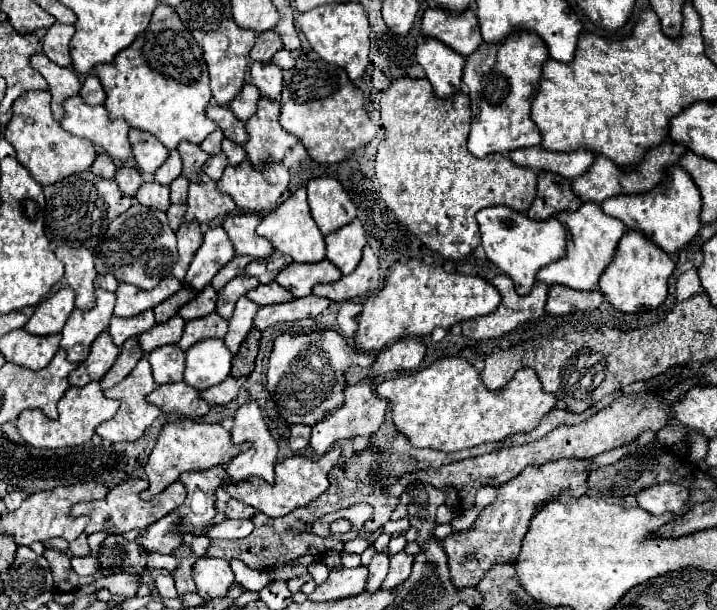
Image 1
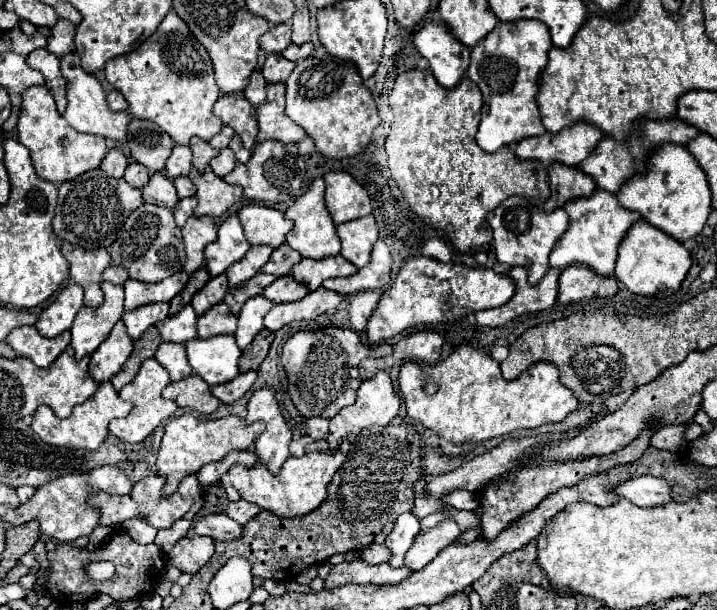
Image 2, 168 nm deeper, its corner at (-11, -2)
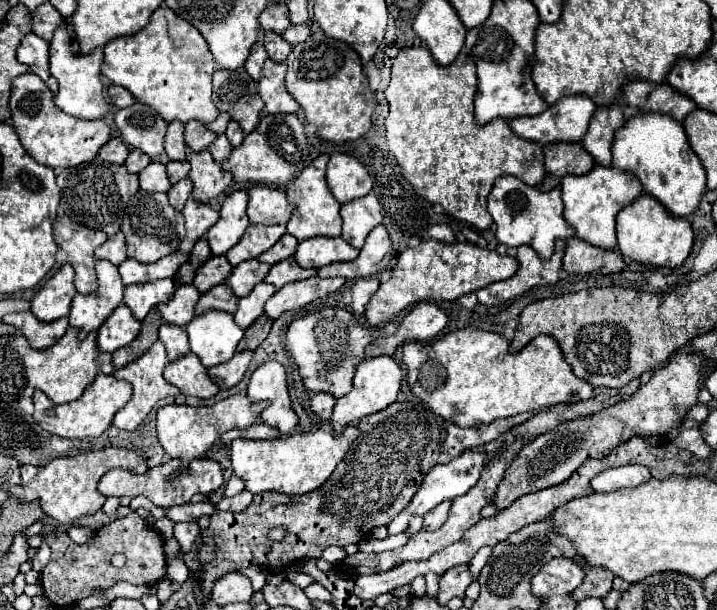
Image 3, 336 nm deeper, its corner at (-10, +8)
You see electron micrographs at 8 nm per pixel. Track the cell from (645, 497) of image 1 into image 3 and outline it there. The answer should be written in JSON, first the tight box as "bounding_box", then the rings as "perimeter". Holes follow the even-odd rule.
{"bounding_box":[590,464,652,494],"perimeter":[[[632,464],[632,466],[610,468],[602,474],[598,474],[596,478],[590,480],[590,486],[594,492],[608,494],[608,492],[614,492],[620,488],[636,488],[636,486],[648,482],[650,478],[652,478],[652,474],[650,474],[650,470],[646,470],[646,466]]]}

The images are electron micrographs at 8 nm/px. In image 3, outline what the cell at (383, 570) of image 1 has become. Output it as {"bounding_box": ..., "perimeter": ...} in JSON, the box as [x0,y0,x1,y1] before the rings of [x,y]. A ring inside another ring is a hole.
{"bounding_box":[388,450,488,534],"perimeter":[[[466,450],[464,454],[460,454],[458,458],[450,460],[448,464],[436,464],[436,466],[426,474],[426,478],[424,478],[420,490],[416,492],[416,496],[412,498],[412,502],[388,524],[388,534],[400,534],[400,532],[404,532],[404,528],[408,526],[412,514],[424,516],[424,514],[426,514],[428,510],[432,510],[436,504],[466,494],[466,492],[478,482],[480,474],[482,474],[482,470],[484,470],[484,466],[486,466],[486,458],[488,458],[486,450],[476,450],[476,452]]]}

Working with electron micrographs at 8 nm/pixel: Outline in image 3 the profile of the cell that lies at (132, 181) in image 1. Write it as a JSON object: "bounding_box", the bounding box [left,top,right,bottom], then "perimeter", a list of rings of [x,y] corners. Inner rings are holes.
{"bounding_box":[124,148,150,174],"perimeter":[[[134,148],[134,150],[130,150],[124,166],[126,166],[132,174],[138,174],[140,170],[144,170],[144,168],[148,166],[148,162],[150,162],[150,156],[146,156],[142,150]]]}

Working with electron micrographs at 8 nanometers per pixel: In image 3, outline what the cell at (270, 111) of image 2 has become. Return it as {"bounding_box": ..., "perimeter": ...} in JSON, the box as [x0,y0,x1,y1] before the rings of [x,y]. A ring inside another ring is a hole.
{"bounding_box":[258,60,298,114],"perimeter":[[[266,60],[262,68],[262,80],[258,82],[258,94],[264,100],[264,112],[266,114],[288,114],[298,112],[298,102],[290,96],[290,92],[284,86],[286,78],[286,64],[276,64],[274,60]]]}

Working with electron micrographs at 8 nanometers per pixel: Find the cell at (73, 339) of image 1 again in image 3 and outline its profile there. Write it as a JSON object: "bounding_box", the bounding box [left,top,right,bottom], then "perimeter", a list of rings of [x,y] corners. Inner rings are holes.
{"bounding_box":[70,260,124,340],"perimeter":[[[98,260],[98,290],[92,294],[74,294],[70,308],[70,326],[78,328],[78,338],[84,340],[90,332],[96,332],[102,322],[112,314],[112,310],[122,302],[124,284],[120,280],[118,268],[112,262]]]}

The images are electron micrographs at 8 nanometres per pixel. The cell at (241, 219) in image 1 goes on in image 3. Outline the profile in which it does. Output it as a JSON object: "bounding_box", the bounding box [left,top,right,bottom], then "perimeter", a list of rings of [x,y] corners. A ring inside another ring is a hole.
{"bounding_box":[248,184,294,224],"perimeter":[[[254,184],[248,190],[248,218],[252,224],[286,224],[294,212],[294,204],[286,200],[286,192],[280,188],[270,188]]]}

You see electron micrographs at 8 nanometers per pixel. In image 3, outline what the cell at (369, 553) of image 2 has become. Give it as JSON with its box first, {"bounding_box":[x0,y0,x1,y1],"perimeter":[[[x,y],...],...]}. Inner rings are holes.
{"bounding_box":[424,502,450,530],"perimeter":[[[442,502],[442,504],[434,506],[434,508],[424,516],[424,530],[436,530],[436,528],[440,528],[440,526],[446,522],[448,510],[450,510],[450,502]]]}

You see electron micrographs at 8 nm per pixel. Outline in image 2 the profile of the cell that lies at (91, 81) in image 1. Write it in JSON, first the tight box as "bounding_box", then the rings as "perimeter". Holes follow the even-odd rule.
{"bounding_box":[107,90,127,110],"perimeter":[[[111,90],[109,94],[107,94],[107,104],[109,104],[109,108],[111,110],[127,110],[127,102],[125,102],[125,98],[121,96],[121,92],[117,92],[117,90]]]}

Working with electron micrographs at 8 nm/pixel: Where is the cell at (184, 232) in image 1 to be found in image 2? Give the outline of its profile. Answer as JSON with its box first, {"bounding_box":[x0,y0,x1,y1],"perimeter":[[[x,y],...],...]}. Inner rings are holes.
{"bounding_box":[181,216,217,274],"perimeter":[[[191,216],[181,230],[183,230],[185,252],[187,252],[187,262],[185,262],[183,270],[187,274],[193,274],[203,266],[203,262],[205,262],[205,256],[203,256],[205,246],[211,244],[217,238],[217,226],[207,216],[203,216],[203,218]]]}

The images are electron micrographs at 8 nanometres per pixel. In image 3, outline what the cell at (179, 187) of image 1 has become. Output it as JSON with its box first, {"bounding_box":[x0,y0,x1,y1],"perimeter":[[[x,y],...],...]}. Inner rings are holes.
{"bounding_box":[166,160,190,184],"perimeter":[[[180,160],[180,162],[168,162],[166,164],[166,172],[168,172],[168,178],[170,178],[170,182],[172,184],[176,184],[178,180],[182,180],[182,178],[186,178],[188,176],[188,170],[190,170],[190,164],[188,164],[188,160]]]}

